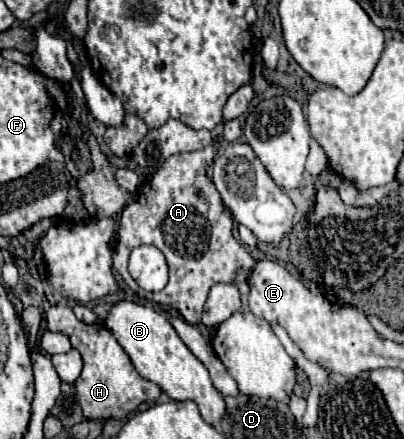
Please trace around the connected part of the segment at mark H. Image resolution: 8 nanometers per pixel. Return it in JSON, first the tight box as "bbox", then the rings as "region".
{"bbox":[46,308,162,418],"region":[[[50,308],[46,312],[46,322],[50,332],[66,334],[72,346],[82,354],[84,370],[80,378],[74,382],[74,388],[76,400],[86,418],[124,418],[126,414],[134,412],[142,402],[152,402],[160,396],[162,390],[136,372],[128,354],[122,350],[114,334],[104,324],[84,324],[74,316],[72,308]]]}

